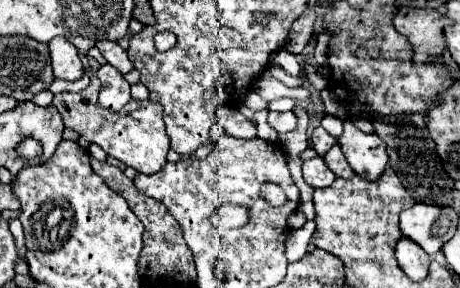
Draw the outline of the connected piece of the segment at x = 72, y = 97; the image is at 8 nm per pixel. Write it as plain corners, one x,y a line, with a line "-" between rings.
94,73
88,75
90,75
90,85
86,89
78,93
54,95
54,105
60,111
64,125
80,133
80,137
84,137
88,143
100,145
110,157
120,159
128,167
134,167
138,173
148,173
148,175
158,173
166,165
166,155
170,151
170,139
164,131
164,121
162,121
162,107
152,101
132,99
118,113
100,111
96,101
100,81
96,79

